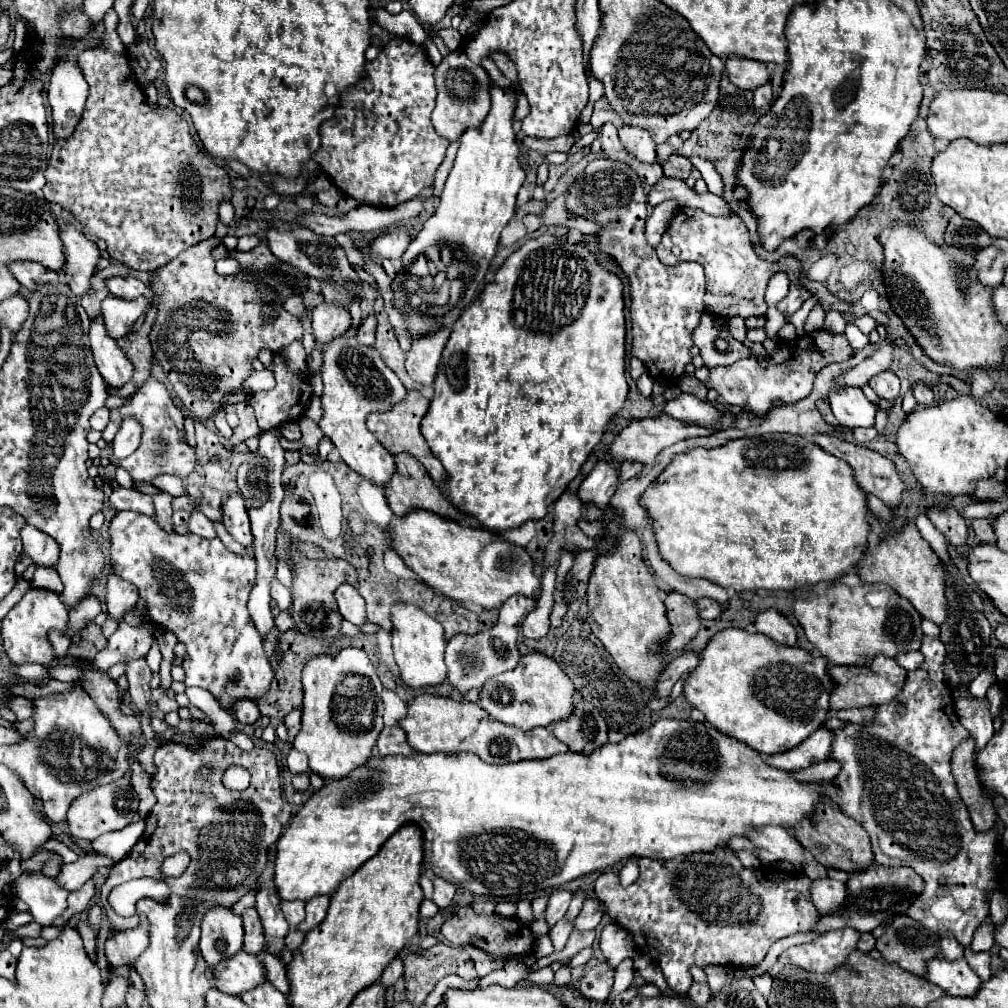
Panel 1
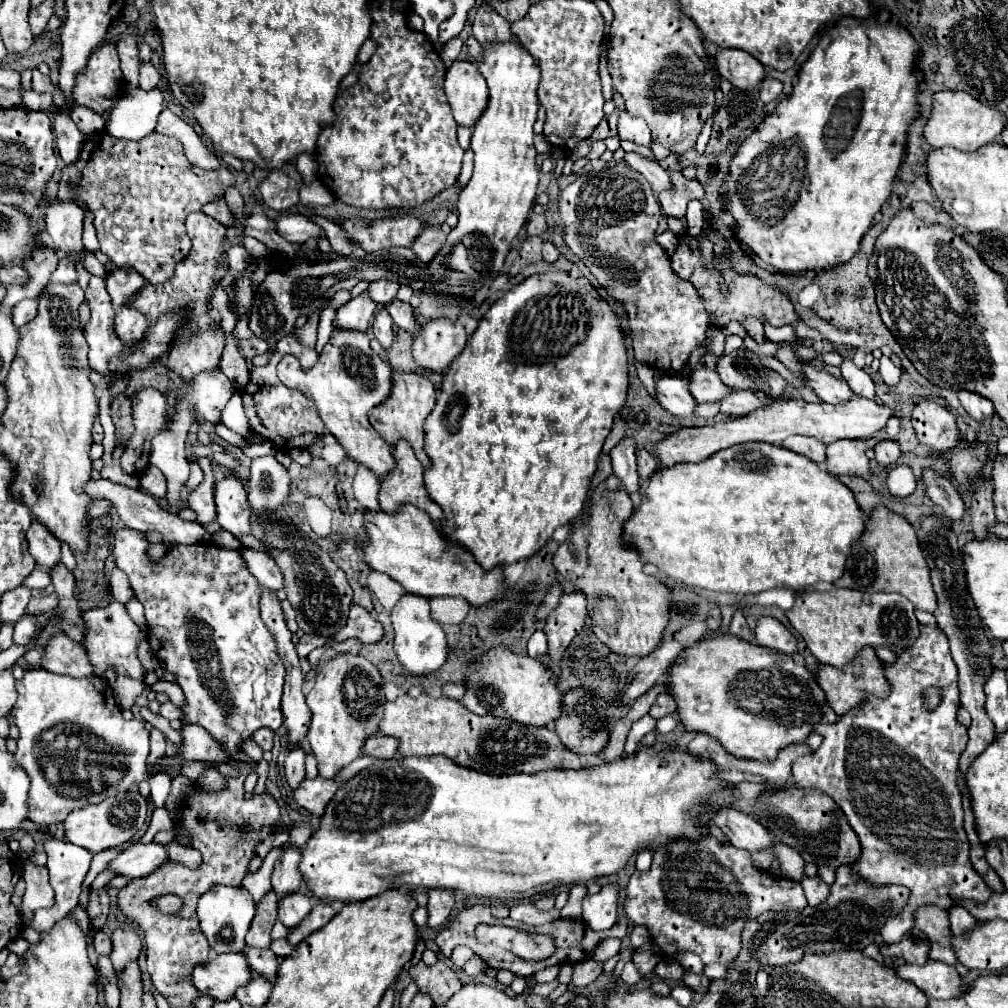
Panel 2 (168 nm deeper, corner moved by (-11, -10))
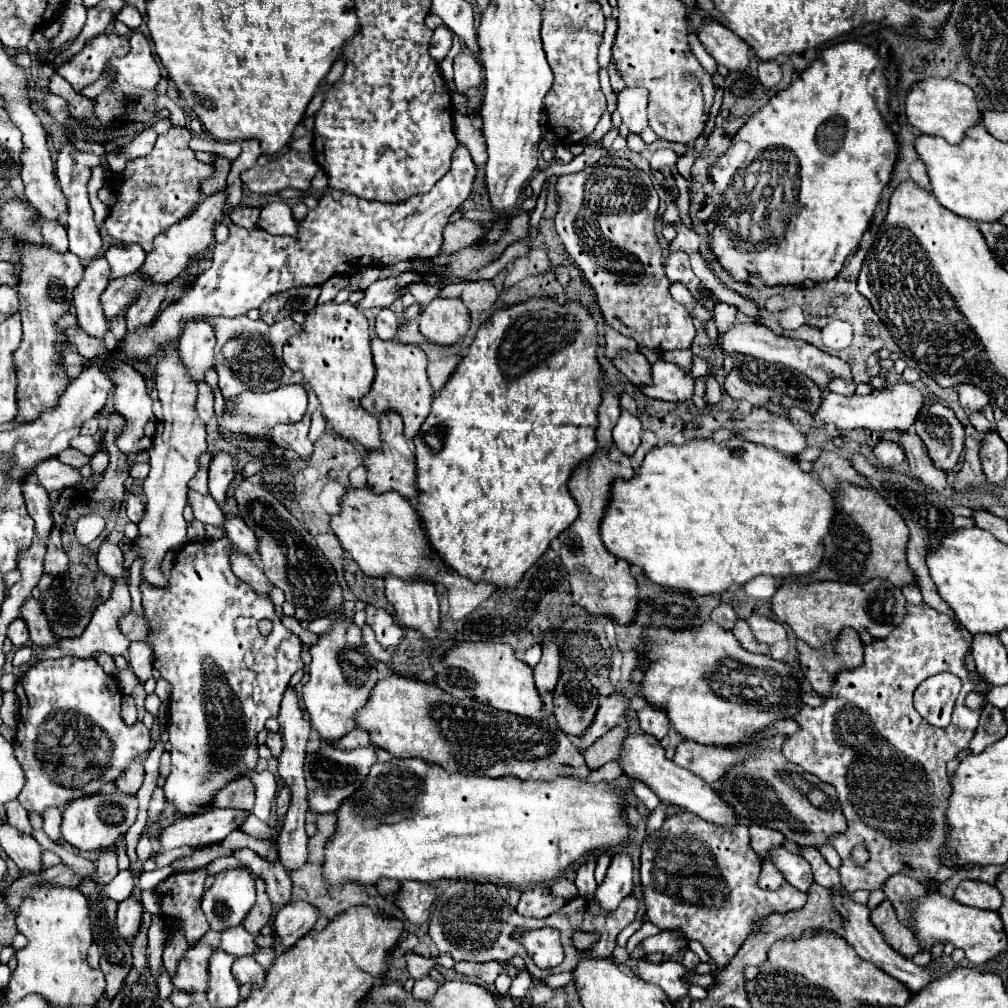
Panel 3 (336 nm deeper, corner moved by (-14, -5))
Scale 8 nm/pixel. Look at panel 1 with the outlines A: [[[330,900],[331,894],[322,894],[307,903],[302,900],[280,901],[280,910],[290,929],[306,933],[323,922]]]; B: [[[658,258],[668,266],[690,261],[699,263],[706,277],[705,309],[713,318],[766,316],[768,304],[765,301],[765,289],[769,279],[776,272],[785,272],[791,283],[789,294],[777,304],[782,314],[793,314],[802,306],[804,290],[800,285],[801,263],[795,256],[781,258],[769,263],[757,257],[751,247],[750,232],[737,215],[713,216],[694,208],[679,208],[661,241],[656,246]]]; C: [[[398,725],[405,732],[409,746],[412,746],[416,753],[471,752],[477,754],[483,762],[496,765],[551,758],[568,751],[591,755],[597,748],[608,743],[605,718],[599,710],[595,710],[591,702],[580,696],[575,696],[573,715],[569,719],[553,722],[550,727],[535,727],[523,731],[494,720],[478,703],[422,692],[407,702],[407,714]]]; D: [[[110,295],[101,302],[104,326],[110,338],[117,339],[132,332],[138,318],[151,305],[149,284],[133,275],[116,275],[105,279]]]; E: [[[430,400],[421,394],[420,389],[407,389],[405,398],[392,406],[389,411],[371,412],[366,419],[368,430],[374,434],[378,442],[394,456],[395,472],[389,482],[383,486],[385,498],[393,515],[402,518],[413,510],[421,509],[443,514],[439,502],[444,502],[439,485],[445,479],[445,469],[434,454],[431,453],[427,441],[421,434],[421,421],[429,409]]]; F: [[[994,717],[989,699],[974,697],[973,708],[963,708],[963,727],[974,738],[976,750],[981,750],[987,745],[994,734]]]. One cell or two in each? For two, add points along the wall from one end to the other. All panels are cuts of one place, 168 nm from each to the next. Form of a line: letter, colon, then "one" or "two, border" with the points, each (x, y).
A: two, border (306, 903), (304, 919), (296, 929)
B: one
C: two, border (551, 726), (552, 733), (569, 750)
D: two, border (110, 295), (125, 299), (139, 297), (142, 294), (148, 296)
E: two, border (394, 456), (403, 451), (410, 453), (425, 468), (427, 474), (438, 486)
F: one

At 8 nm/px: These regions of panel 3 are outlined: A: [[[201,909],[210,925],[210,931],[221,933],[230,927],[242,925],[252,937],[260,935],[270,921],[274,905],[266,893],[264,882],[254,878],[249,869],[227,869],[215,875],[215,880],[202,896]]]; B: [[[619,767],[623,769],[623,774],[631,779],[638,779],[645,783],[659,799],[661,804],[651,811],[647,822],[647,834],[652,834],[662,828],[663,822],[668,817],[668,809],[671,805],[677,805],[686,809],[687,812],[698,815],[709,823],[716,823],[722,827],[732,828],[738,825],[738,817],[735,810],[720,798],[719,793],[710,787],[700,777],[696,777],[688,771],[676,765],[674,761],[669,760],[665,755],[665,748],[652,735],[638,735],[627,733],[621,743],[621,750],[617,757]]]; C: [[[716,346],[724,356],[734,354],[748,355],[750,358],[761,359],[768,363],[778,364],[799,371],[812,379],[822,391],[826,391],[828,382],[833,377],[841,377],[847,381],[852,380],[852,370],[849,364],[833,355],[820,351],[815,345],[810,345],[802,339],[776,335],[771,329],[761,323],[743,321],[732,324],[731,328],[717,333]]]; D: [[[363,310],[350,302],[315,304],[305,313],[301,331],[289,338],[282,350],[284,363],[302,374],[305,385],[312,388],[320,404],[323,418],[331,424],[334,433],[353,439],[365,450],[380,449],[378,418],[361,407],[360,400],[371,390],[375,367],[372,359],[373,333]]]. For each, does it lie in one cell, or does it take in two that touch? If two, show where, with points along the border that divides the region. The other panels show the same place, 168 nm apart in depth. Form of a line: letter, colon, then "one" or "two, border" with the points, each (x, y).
A: two, border (256, 878), (255, 899), (242, 919), (242, 924)
B: one
C: one
D: one

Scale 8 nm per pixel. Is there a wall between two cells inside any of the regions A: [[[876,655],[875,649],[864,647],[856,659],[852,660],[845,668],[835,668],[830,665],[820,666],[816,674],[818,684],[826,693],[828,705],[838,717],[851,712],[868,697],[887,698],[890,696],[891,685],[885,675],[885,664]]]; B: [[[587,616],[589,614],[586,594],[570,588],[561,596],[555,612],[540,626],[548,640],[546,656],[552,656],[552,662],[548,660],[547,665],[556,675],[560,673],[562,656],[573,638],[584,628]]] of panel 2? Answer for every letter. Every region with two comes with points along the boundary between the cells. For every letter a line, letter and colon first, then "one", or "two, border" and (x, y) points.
A: one
B: one

